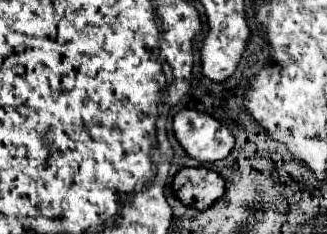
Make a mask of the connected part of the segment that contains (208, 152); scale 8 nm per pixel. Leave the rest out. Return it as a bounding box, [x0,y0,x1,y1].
[173,109,235,163]

